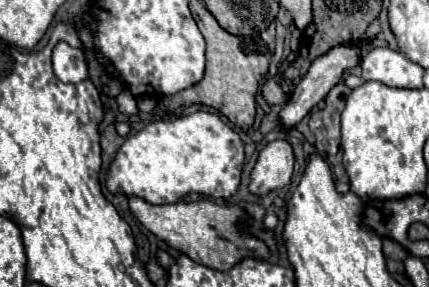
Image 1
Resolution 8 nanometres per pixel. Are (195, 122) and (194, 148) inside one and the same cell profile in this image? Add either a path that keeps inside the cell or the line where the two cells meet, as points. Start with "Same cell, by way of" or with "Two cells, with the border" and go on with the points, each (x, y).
Same cell, by way of (194, 135)

